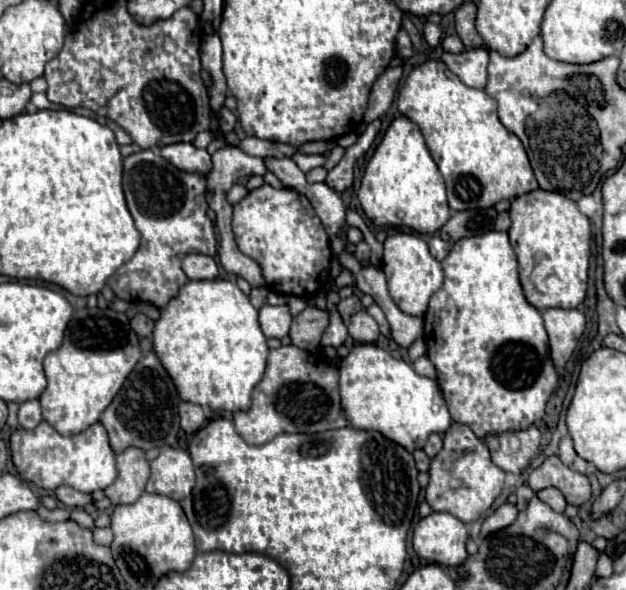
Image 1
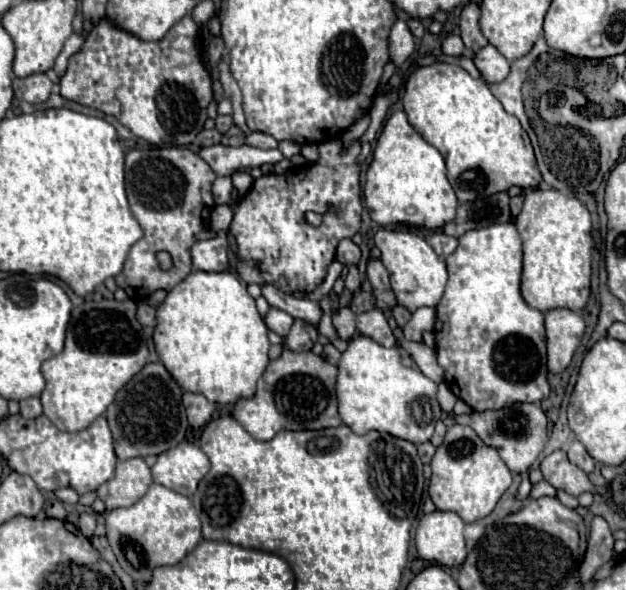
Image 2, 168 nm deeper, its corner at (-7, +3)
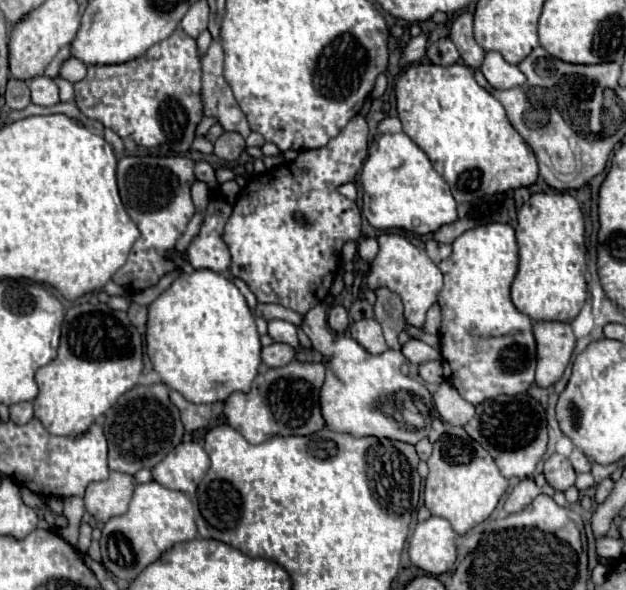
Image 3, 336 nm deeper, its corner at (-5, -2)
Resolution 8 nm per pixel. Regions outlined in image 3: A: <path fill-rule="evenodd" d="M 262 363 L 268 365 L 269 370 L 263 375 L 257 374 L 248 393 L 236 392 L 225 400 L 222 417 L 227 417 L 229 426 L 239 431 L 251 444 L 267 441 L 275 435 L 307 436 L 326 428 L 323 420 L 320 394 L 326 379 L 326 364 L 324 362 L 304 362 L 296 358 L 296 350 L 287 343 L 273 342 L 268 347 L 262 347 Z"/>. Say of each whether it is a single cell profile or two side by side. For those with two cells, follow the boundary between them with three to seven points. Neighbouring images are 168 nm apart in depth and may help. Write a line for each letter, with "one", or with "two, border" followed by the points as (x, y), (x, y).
A: two, border (295, 357), (286, 364), (269, 368)

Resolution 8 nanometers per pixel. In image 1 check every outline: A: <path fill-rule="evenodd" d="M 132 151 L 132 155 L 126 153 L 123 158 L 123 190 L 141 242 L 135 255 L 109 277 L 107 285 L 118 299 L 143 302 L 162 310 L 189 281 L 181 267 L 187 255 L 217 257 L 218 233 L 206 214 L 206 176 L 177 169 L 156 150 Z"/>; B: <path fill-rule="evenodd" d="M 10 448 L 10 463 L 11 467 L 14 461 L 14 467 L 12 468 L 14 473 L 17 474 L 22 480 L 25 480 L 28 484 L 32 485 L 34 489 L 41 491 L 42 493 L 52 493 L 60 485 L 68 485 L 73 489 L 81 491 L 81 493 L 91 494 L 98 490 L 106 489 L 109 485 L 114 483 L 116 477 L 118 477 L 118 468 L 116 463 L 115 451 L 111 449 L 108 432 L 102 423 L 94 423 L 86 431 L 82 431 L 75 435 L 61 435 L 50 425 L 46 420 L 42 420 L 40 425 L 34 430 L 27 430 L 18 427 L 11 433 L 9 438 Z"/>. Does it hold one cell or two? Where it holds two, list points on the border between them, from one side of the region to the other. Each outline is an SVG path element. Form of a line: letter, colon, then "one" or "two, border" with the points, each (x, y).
A: one
B: one

